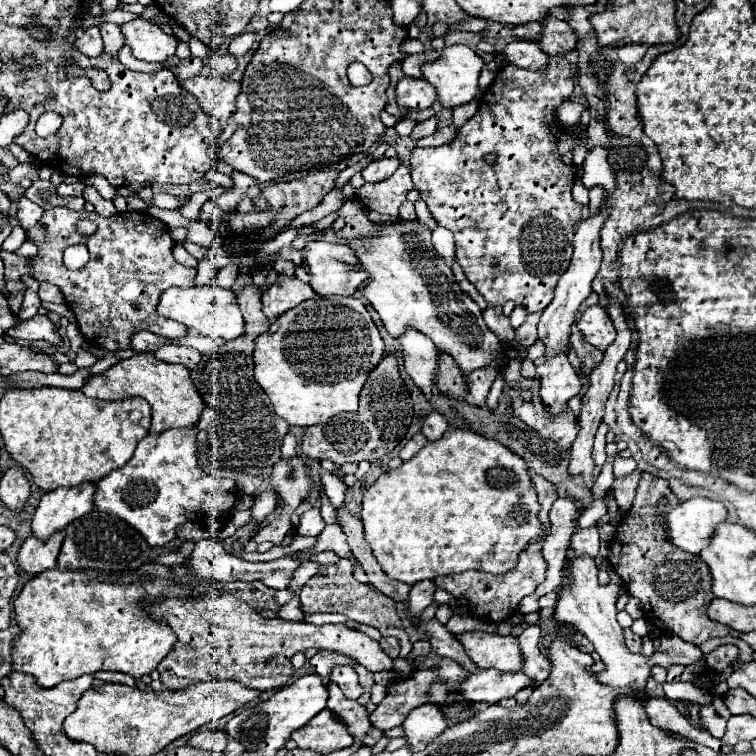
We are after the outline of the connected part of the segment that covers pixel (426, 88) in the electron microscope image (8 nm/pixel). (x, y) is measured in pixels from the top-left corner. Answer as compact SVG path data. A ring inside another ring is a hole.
M404 77L396 85L396 103L410 109L426 109L432 107L438 93L434 93L434 87L426 79L412 79Z

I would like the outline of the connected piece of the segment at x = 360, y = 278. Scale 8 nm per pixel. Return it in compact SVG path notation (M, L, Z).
M310 241L304 247L304 259L306 267L310 273L310 287L320 295L320 297L330 297L330 295L354 295L364 281L368 281L368 275L358 269L358 259L356 253L348 245L340 243L326 243L326 241Z

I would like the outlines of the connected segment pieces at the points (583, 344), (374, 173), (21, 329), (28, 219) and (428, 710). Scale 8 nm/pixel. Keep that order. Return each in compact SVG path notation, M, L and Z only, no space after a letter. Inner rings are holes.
M572 329L572 333L570 333L570 345L576 349L582 365L588 367L588 369L598 365L602 361L602 357L604 357L596 347L592 347L588 341L584 341L580 329Z
M380 159L380 161L372 161L364 171L362 171L362 177L366 183L378 183L378 181L384 181L386 177L394 175L394 171L400 167L400 161L398 159Z
M36 315L30 321L20 321L14 329L8 333L14 339L28 339L28 341L48 341L52 345L60 345L62 337L56 329L56 325L46 315Z
M20 197L20 201L18 201L18 221L24 229L30 229L42 217L42 213L44 213L42 207L38 207L36 203L32 203L26 197Z
M434 703L412 709L410 715L406 717L406 721L402 723L404 737L412 751L424 749L446 727L448 727L448 721L446 721L446 717L442 717L442 709L438 709L438 705L434 705Z

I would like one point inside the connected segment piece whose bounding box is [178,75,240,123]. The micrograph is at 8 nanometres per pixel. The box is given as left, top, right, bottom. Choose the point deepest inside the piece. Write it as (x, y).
(217, 96)

